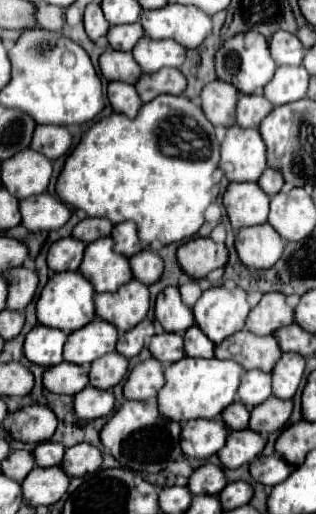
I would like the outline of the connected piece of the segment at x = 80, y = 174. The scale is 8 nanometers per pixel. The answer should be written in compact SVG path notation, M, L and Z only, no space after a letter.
M160 95L148 103L144 103L138 111L138 115L134 119L128 119L120 113L112 113L110 117L104 117L100 119L98 123L94 123L80 139L80 143L76 145L76 149L68 155L66 163L64 163L64 169L56 181L56 193L60 197L62 203L66 205L72 205L74 209L84 209L88 217L106 217L108 221L112 221L114 225L116 223L122 223L122 221L134 221L138 225L138 231L140 231L140 241L142 243L152 243L152 241L162 241L164 245L168 243L176 243L176 241L184 241L184 239L190 239L192 235L198 233L198 229L202 227L204 223L204 209L210 205L212 201L212 195L208 193L208 189L212 189L214 185L214 179L212 179L212 173L214 169L218 167L218 161L220 161L220 145L216 141L216 135L214 135L214 125L204 119L204 113L202 109L192 103L190 99L186 97L174 97L174 95Z

